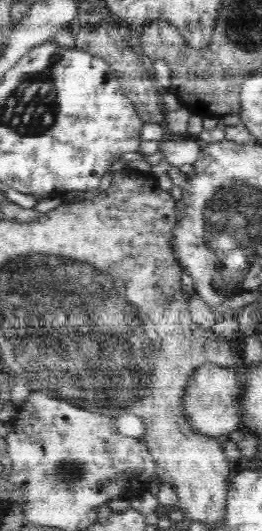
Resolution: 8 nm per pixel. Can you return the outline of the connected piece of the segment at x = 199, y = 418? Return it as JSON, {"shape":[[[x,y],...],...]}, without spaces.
{"shape":[[[205,364],[195,371],[195,375],[191,375],[191,381],[183,393],[183,408],[191,430],[218,438],[240,427],[241,398],[239,397],[243,389],[241,379],[245,379],[245,374],[241,373],[237,366],[233,368]]]}

